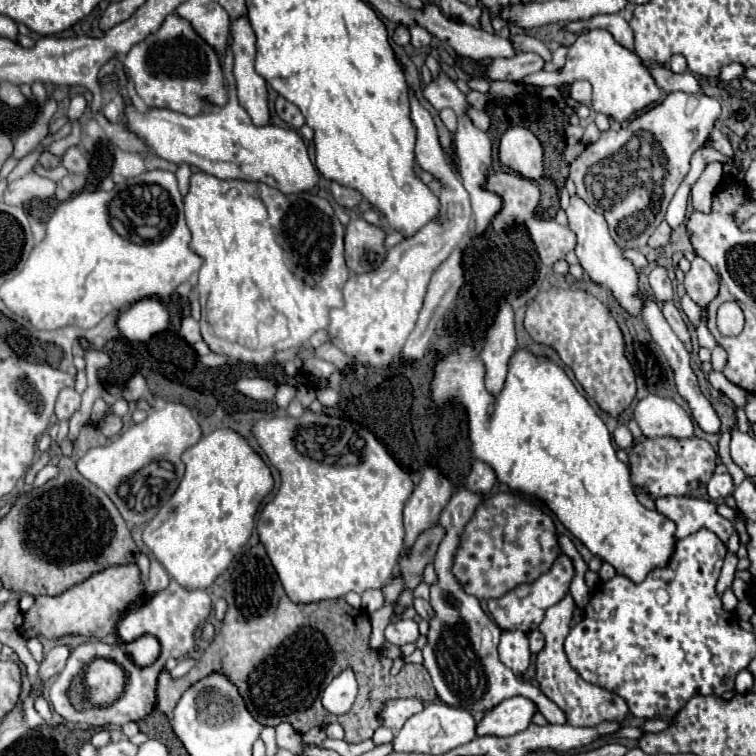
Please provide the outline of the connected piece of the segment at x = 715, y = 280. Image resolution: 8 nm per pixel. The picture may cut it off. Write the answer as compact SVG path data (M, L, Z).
M696 256L691 261L690 270L686 272L686 278L684 278L686 294L700 308L706 308L716 298L718 286L720 286L718 274L712 270L712 266L706 260L702 260L700 256Z

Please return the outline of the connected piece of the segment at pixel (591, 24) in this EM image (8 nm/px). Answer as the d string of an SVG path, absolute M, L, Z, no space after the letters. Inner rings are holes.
M600 14L600 16L592 16L588 20L574 20L574 22L568 22L564 26L566 32L572 32L572 34L580 34L584 30L594 30L594 28L602 28L606 32L612 34L612 38L628 48L630 52L634 50L634 36L632 36L632 28L628 28L628 22L620 16L620 14Z

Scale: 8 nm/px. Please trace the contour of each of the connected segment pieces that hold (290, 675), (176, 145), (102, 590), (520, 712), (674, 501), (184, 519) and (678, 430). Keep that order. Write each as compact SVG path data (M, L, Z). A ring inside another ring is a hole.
M262 544L248 548L238 556L224 590L224 598L230 608L220 636L210 642L186 678L176 682L170 680L168 674L160 674L160 712L170 712L192 684L212 672L218 672L238 688L248 712L262 726L288 722L294 730L306 732L312 726L324 728L330 722L338 722L344 728L344 740L358 744L372 738L378 728L376 712L380 712L380 704L384 704L388 696L416 696L422 702L438 700L424 666L404 666L398 676L390 676L392 660L380 652L370 652L368 648L370 622L366 614L348 606L344 598L322 600L310 606L288 600ZM286 640L288 644L284 644ZM348 666L356 670L358 696L348 714L332 716L324 710L320 698L330 680Z
M228 42L224 59L223 72L228 91L228 104L224 108L212 108L208 112L202 112L198 116L186 116L168 108L148 108L146 112L138 112L132 102L124 104L122 108L122 122L130 132L134 132L156 156L174 162L174 164L188 164L196 166L198 170L212 174L216 178L238 178L238 180L248 180L248 182L264 182L268 186L278 188L284 194L292 192L304 192L316 186L318 182L318 172L314 164L310 162L306 144L300 134L292 128L280 128L280 126L254 126L248 112L238 104L235 79L233 76L234 57L231 51L231 43Z
M136 564L106 568L104 572L92 574L82 584L72 586L70 590L58 596L36 596L34 604L28 612L24 612L24 622L18 632L24 638L44 636L48 640L60 640L64 636L88 636L88 638L108 638L116 628L122 612L128 608L132 600L142 594L140 570Z
M514 696L502 700L492 710L484 712L482 720L476 722L478 736L514 736L528 728L532 716L536 712L536 704L524 696Z
M668 496L668 500L656 500L656 508L676 524L676 540L686 538L700 528L708 528L726 544L734 532L734 524L716 512L716 504L712 500Z
M214 430L182 454L186 474L174 496L142 530L142 540L182 588L208 588L250 540L254 516L274 478L264 460L232 430Z
M648 394L636 404L634 420L646 438L688 438L694 434L694 424L686 410L680 408L672 398L660 398L656 394Z

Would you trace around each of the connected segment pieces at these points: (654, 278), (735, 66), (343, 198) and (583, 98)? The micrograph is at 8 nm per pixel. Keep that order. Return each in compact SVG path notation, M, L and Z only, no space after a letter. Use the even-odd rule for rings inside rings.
M656 266L652 272L650 272L650 286L654 290L654 296L656 300L662 304L662 302L670 302L674 298L674 288L672 288L672 282L668 278L668 272L666 268L662 266Z
M732 62L732 64L728 64L728 66L724 66L724 68L722 68L720 80L722 80L722 82L730 82L730 80L734 80L734 78L740 78L740 76L744 76L744 72L746 72L746 68L744 68L742 64L738 64L738 62Z
M332 182L332 196L344 208L354 208L360 204L360 194L354 188L346 188L336 182Z
M576 80L574 84L570 84L570 98L574 98L580 104L590 104L592 98L592 86L588 80Z

